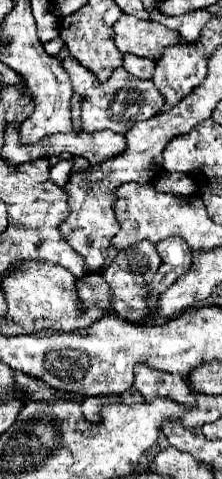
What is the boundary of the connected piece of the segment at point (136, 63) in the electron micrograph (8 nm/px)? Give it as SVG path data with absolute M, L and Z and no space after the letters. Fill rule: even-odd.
M128 53L128 55L124 55L124 69L138 79L150 79L156 69L156 63L148 61L144 57L132 57L132 53Z

